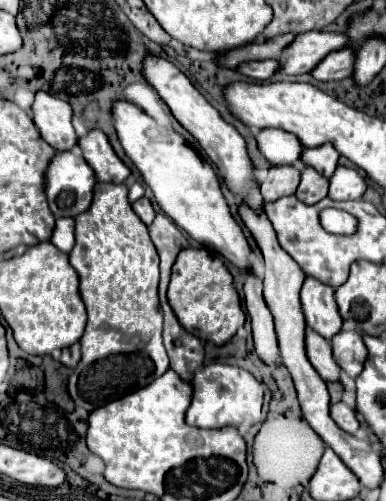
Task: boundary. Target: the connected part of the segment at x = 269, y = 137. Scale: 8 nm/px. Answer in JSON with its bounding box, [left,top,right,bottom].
[256,128,300,164]

